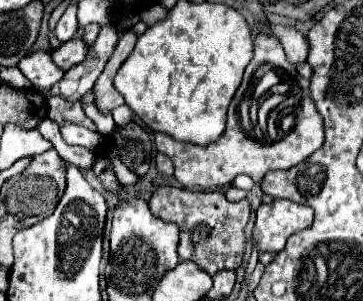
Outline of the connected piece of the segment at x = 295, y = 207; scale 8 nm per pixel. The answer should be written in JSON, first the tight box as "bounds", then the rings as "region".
{"bounds":[254,200,314,252],"region":[[[274,200],[270,204],[260,204],[254,222],[254,242],[260,252],[280,252],[286,240],[306,230],[314,220],[314,210],[306,204],[292,200]]]}

